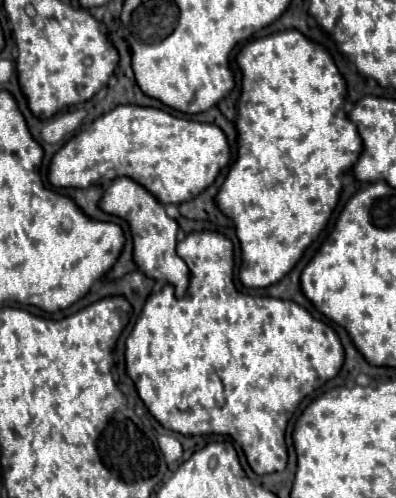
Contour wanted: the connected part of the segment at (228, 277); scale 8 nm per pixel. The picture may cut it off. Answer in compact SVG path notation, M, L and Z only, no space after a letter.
M202 231L202 233L190 233L186 235L184 241L178 243L176 253L184 259L184 263L188 265L188 269L192 269L192 279L190 285L186 289L186 295L182 299L174 297L174 289L172 287L164 287L162 291L154 293L148 297L146 305L142 307L142 313L130 333L130 337L126 339L126 373L128 377L134 381L136 391L140 395L140 399L144 401L144 405L148 407L148 411L152 413L152 417L170 431L182 433L186 437L190 435L228 435L232 437L244 451L248 465L252 467L252 471L256 475L268 475L268 473L276 473L276 471L284 471L286 461L288 461L288 453L286 453L286 443L284 443L284 433L286 433L286 425L290 415L296 411L298 403L310 395L314 389L318 389L322 383L326 383L328 379L332 379L344 361L344 349L340 345L338 335L334 333L332 327L324 325L322 321L314 319L306 309L302 309L300 305L292 303L292 301L282 301L282 299L272 299L272 297L252 297L246 293L236 291L234 287L234 279L232 279L232 269L234 269L234 251L232 251L232 243L220 235L220 233L210 233L210 231Z

